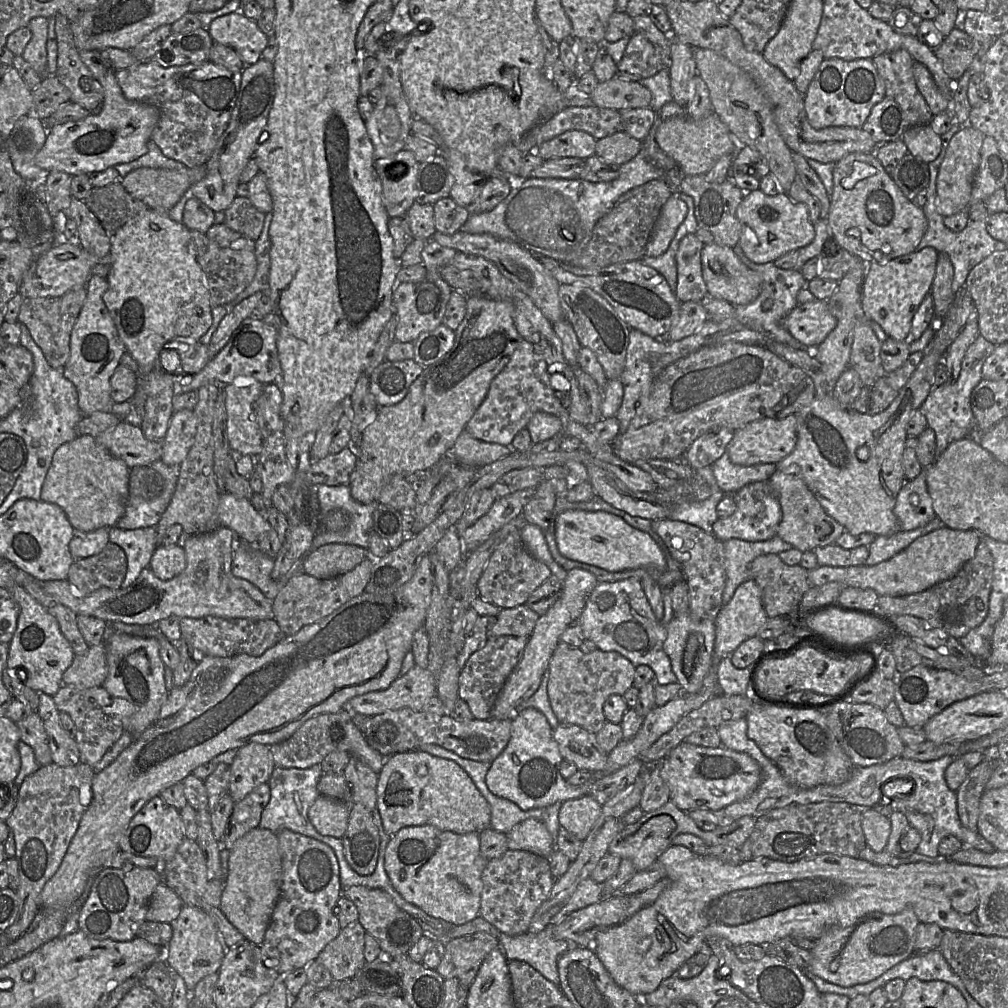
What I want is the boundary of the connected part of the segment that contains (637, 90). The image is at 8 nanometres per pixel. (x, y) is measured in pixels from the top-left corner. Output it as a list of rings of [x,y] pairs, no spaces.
[[[618,77],[598,82],[590,94],[595,106],[613,110],[647,108],[652,95],[649,89],[639,82],[623,81]]]

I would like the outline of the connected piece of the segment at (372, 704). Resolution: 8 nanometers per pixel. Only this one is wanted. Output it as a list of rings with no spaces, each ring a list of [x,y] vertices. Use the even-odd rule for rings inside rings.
[[[415,665],[387,689],[352,698],[347,708],[352,714],[368,717],[403,708],[422,711],[427,700],[436,694],[437,678],[428,668]]]

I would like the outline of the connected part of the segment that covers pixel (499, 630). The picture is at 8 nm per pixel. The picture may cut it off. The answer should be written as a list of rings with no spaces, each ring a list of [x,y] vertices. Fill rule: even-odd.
[[[526,605],[502,609],[488,639],[506,635],[530,637],[539,618],[540,615]]]

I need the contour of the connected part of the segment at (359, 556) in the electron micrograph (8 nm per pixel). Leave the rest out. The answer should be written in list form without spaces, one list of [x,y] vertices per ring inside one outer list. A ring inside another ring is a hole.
[[[330,543],[307,554],[303,560],[303,573],[317,579],[330,579],[353,570],[366,558],[370,558],[368,549]]]

